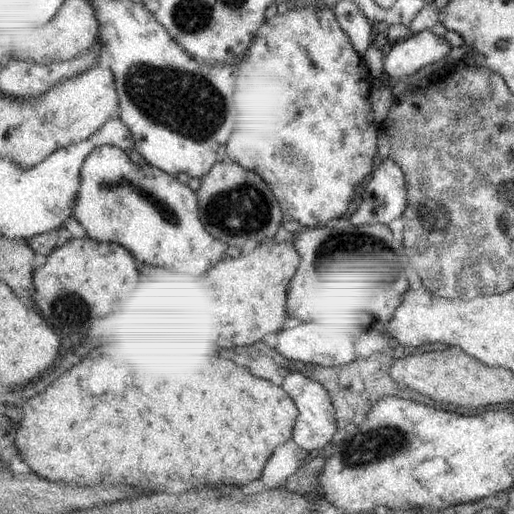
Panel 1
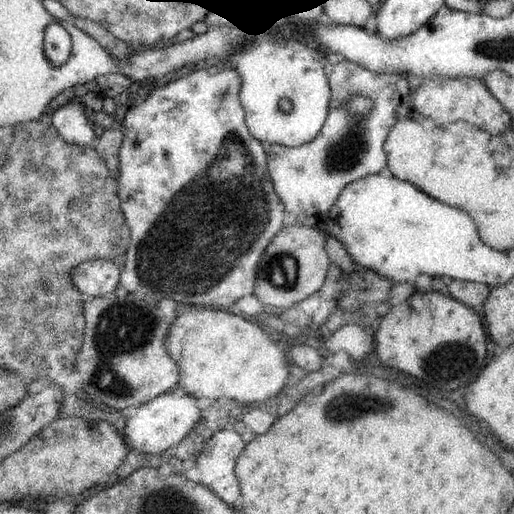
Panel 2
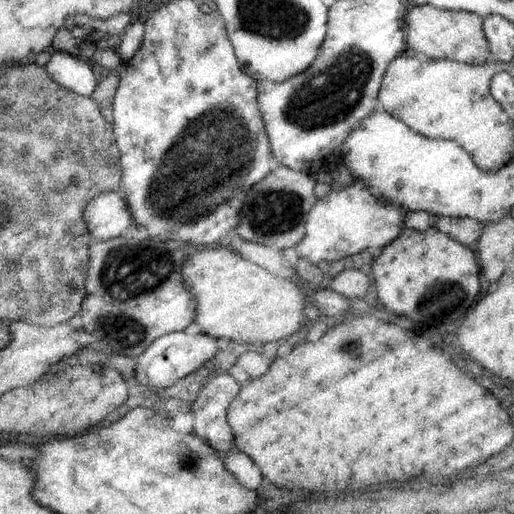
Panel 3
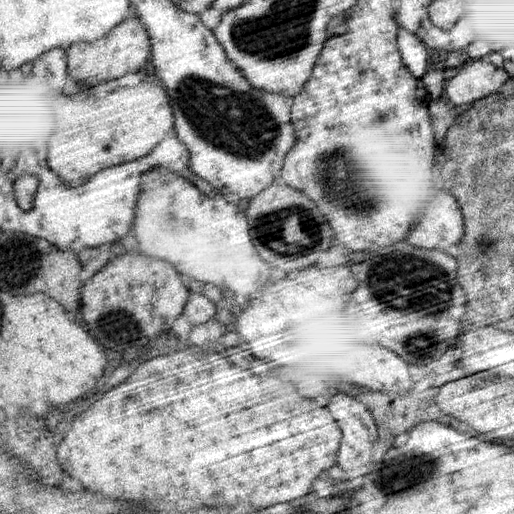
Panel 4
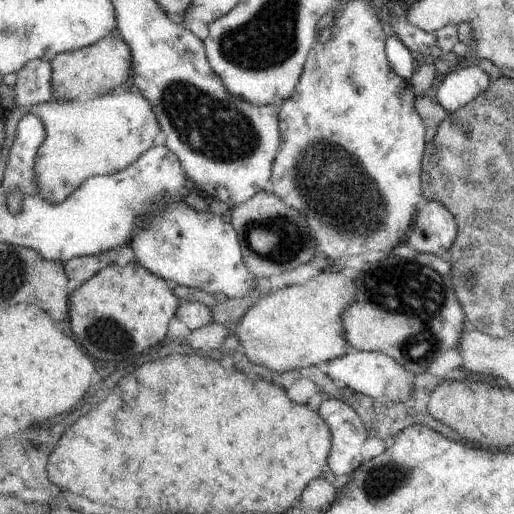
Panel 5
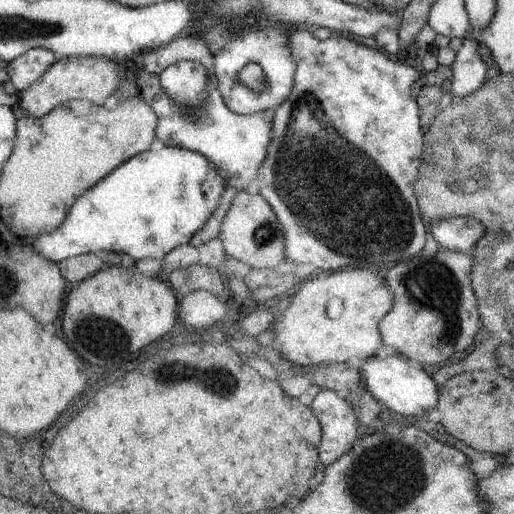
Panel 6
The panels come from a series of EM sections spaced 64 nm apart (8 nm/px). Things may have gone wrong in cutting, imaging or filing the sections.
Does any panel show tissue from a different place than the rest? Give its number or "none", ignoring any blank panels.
none

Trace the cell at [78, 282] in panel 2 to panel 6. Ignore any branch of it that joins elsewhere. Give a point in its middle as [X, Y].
[461, 234]

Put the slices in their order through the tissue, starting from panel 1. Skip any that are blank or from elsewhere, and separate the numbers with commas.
1, 4, 5, 3, 2, 6

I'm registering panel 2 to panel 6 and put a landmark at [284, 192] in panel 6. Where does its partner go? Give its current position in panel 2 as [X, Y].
[260, 226]

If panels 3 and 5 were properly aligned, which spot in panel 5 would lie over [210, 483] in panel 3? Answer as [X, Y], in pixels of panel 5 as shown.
[350, 506]

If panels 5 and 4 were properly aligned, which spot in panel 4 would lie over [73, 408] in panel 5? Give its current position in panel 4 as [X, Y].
[81, 398]

